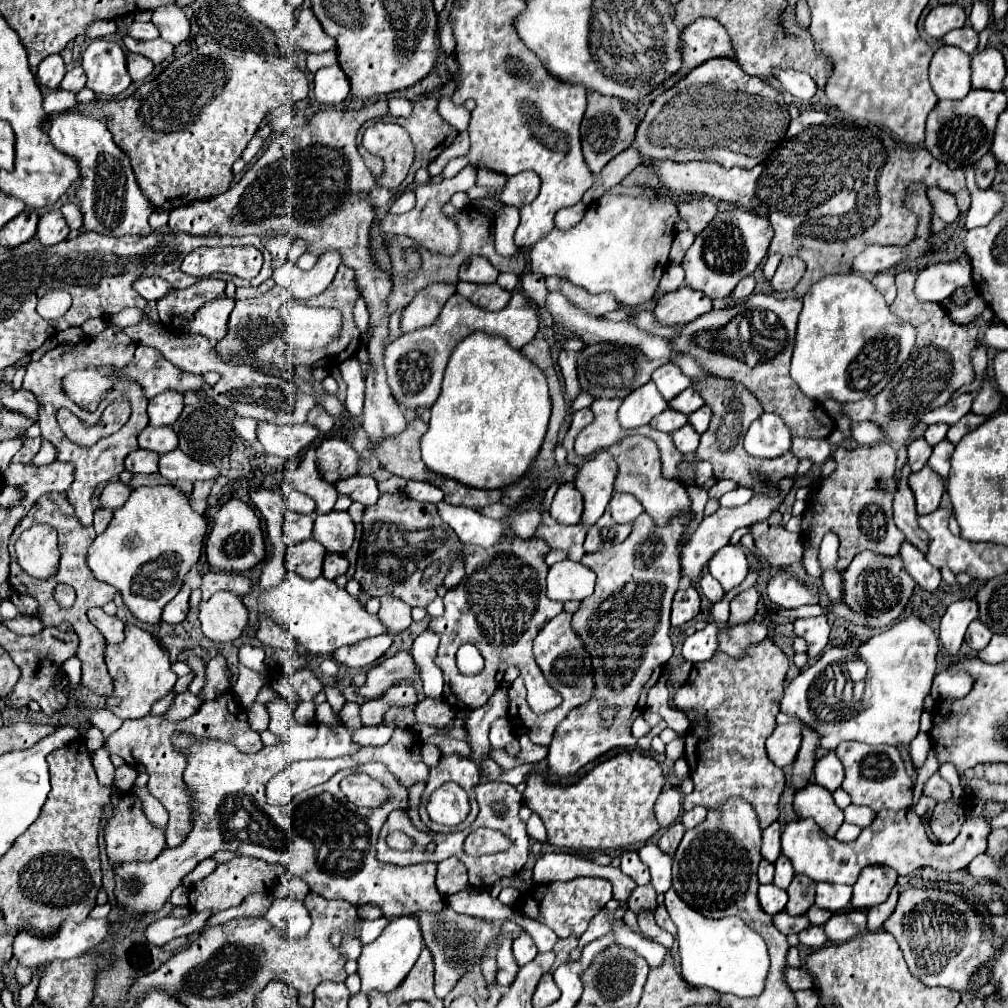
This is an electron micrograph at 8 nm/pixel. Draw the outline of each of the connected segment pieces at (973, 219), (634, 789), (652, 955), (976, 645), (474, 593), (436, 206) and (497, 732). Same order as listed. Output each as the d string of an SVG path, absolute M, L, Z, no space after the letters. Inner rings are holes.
M966 169L966 183L971 194L971 205L966 216L964 229L974 229L980 225L988 225L992 217L1004 209L1004 195L994 189L980 189L974 183L974 169Z
M632 749L632 751L620 751L612 759L596 765L584 779L580 779L576 785L570 785L570 787L558 787L558 785L546 783L538 773L532 773L526 779L524 801L544 821L546 831L548 831L548 841L552 845L574 847L578 851L582 851L582 849L616 849L616 847L644 843L660 829L660 823L654 813L654 803L656 803L662 787L664 787L664 775L662 775L658 763L652 757L648 757L644 751Z
M620 931L618 945L634 949L638 955L642 955L648 961L650 967L658 967L666 955L666 949L660 943L654 943L638 933L632 933L632 931Z
M980 619L972 621L972 623L970 623L970 627L968 627L968 631L966 631L966 643L968 643L974 651L984 649L984 647L988 645L990 637L992 637L990 629L988 629Z
M508 537L504 543L494 549L482 549L476 545L464 547L464 567L466 575L462 583L448 591L444 597L444 615L440 619L432 619L430 627L440 633L440 647L436 665L440 665L444 673L444 699L454 705L480 707L484 705L494 689L502 683L504 673L510 665L520 669L520 677L528 689L528 705L536 713L552 711L562 703L558 691L548 687L538 663L532 655L534 637L540 629L562 613L564 605L560 601L550 601L544 591L548 565L544 557L550 547L542 539L516 539ZM466 641L472 641L482 653L486 665L484 671L474 677L464 677L456 669L456 651Z
M468 167L468 169L462 169L456 177L444 179L444 181L438 183L438 185L426 183L426 185L416 187L416 207L414 207L410 213L404 213L404 215L386 213L386 215L380 219L382 239L396 239L396 237L402 237L402 235L404 235L404 237L414 239L418 245L424 245L430 253L444 255L444 257L454 255L454 253L458 251L458 245L460 245L460 231L458 231L458 227L456 227L456 221L452 221L452 219L442 211L442 207L450 201L450 197L452 197L456 191L466 191L466 189L470 189L474 183L476 183L476 169L474 169L474 167Z
M502 717L502 719L496 719L492 723L492 727L490 727L490 745L492 745L492 749L506 749L506 745L514 739L516 739L516 735L514 735L512 725L510 725L508 719Z

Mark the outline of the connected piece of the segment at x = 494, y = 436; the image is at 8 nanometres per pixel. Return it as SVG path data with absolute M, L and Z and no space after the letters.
M474 331L452 349L442 381L442 393L430 411L432 419L422 437L422 461L426 467L468 487L502 489L516 483L540 451L550 419L550 395L544 373L534 367L526 355L510 347L504 337Z

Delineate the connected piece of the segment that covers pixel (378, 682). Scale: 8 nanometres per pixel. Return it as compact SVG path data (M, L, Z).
M398 651L396 655L382 659L366 673L366 685L358 689L358 695L366 699L380 697L382 691L388 691L388 687L394 687L400 681L412 681L418 675L418 667L414 663L414 657L410 651Z

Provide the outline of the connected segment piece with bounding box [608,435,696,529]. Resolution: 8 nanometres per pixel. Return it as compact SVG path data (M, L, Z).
M632 435L632 437L622 439L618 445L608 447L608 453L618 463L618 477L614 483L614 491L634 495L644 505L644 511L654 519L654 523L658 527L668 525L672 519L686 517L690 521L690 529L692 529L692 523L696 521L696 515L692 511L692 501L680 481L676 481L676 479L666 481L662 477L660 453L658 453L658 447L654 445L652 439L642 437L642 435Z

